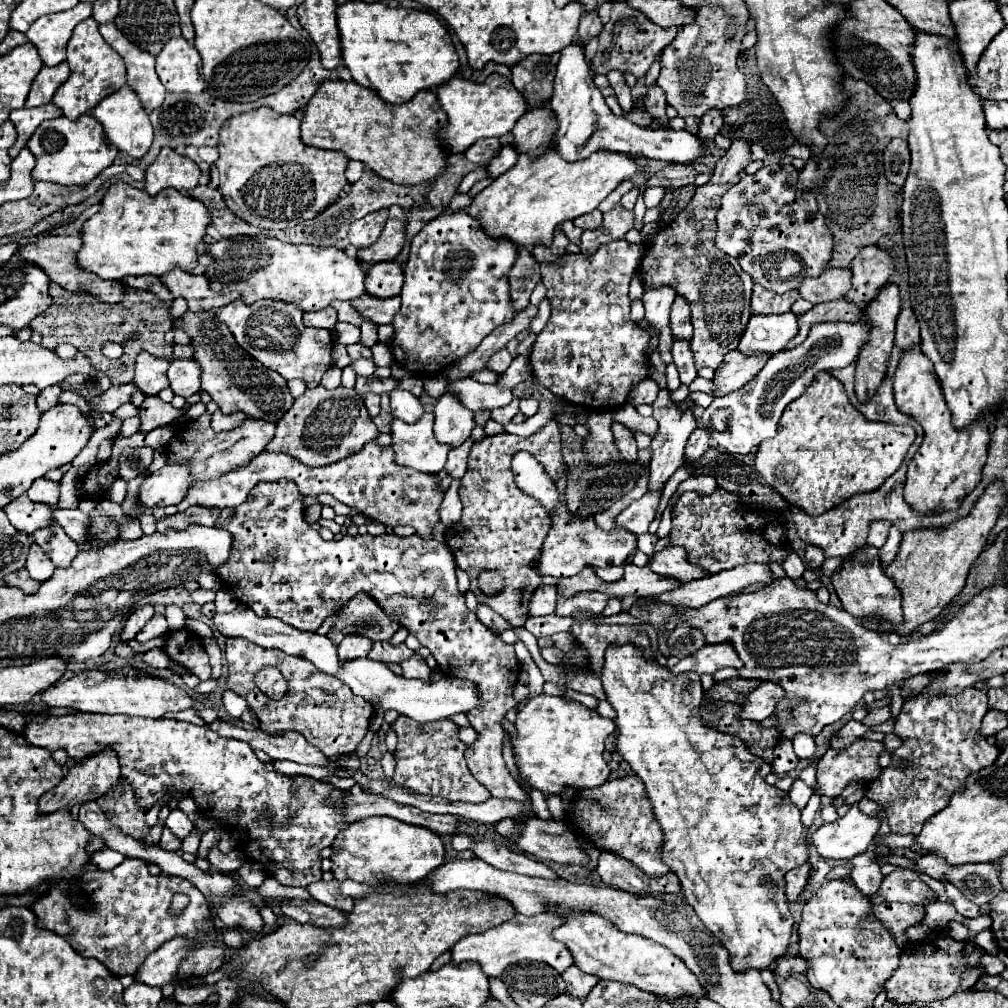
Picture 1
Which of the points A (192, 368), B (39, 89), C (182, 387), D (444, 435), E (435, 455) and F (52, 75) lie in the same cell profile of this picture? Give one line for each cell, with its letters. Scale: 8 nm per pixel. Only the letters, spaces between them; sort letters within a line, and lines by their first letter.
A C
B F
D
E

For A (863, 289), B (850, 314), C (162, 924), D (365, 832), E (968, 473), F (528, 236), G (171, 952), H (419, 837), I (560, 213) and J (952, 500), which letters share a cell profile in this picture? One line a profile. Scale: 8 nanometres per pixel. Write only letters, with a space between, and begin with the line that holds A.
A
B
C
D H
E J
F I
G

